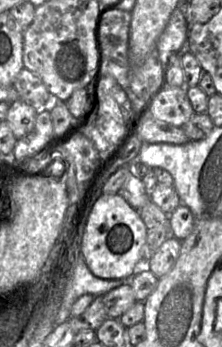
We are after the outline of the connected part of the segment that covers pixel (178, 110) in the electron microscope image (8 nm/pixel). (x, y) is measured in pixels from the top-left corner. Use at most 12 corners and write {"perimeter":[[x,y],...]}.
{"perimeter":[[165,81],[149,113],[182,127],[195,114],[182,87]]}

